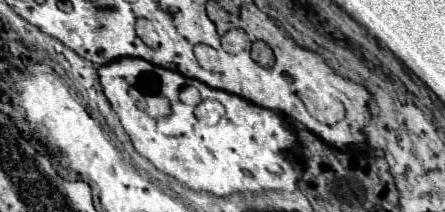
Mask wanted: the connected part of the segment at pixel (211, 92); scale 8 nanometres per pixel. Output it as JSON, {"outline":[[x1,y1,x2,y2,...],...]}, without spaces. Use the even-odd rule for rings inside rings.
{"outline":[[126,56,122,60,114,60,114,64,104,64,98,68,98,78,104,88,104,96,118,114,136,152,188,188,212,192,216,196,228,196,236,190,296,190,296,180,302,170,288,156,296,148,296,136,290,132,280,114,260,108,236,94,210,88,200,80,186,78,180,72,154,66,142,58],[186,84,196,86,202,96,202,102,196,106,194,130,182,136,166,136,160,122,152,120,146,110,136,108,136,100,142,96,166,96,172,104,176,104,180,102,180,88]]}

